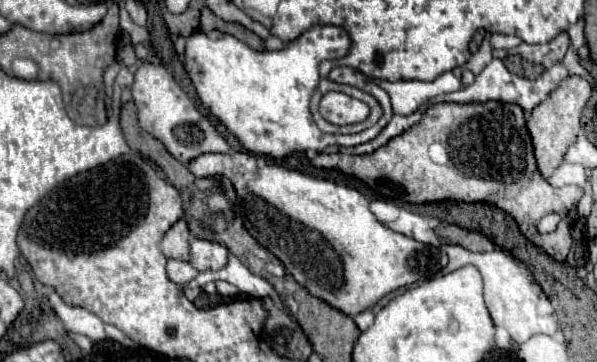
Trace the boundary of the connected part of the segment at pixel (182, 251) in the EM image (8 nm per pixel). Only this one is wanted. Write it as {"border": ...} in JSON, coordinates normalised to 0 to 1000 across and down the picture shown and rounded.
{"border":[[[298,608],[271,657],[268,674],[271,696],[278,713],[295,713],[295,718],[318,718],[318,635],[308,608]]]}

